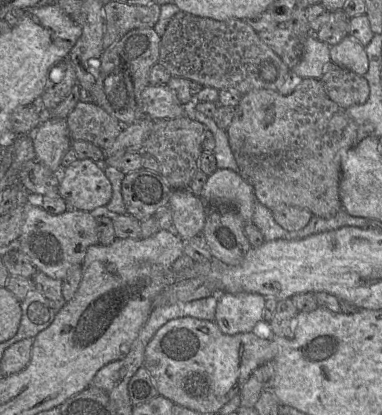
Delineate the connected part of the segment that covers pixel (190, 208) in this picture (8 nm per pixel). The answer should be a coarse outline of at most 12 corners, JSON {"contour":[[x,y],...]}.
{"contour":[[188,188],[172,190],[172,229],[201,234],[207,204]]}

